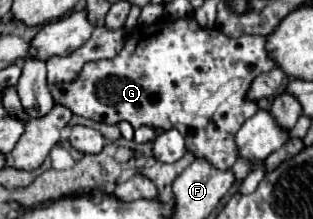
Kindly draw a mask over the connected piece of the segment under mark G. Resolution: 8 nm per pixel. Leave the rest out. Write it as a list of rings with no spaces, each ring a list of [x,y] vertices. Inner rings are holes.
[[[193,18],[163,20],[153,26],[133,30],[115,60],[85,64],[79,80],[51,86],[51,94],[57,104],[65,104],[73,114],[97,122],[119,124],[119,120],[127,120],[133,128],[143,124],[161,130],[177,128],[185,138],[187,152],[207,160],[217,170],[231,170],[237,160],[235,132],[259,110],[255,102],[245,100],[245,94],[253,78],[269,72],[273,66],[273,60],[269,60],[265,52],[265,36],[243,34],[239,38],[229,38],[223,36],[219,28],[201,28]]]

